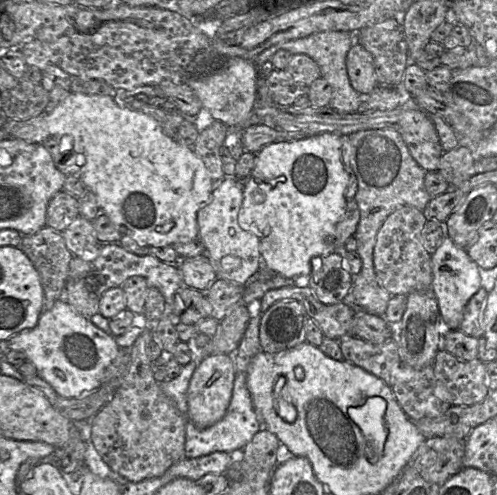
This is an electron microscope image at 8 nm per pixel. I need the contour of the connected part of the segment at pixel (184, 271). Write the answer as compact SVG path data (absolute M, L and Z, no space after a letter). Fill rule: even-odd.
M206 254L182 261L179 265L183 285L205 292L217 279L215 269Z

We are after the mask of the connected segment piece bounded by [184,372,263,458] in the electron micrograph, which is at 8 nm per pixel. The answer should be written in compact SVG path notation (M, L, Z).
M237 372L227 412L220 421L208 428L198 429L190 420L187 420L184 457L196 458L213 452L242 451L261 428L263 428L262 423L254 410L251 395L247 388L246 372Z

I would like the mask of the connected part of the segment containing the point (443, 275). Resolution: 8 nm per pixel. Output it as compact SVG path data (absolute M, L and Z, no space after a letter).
M449 236L431 253L432 292L436 297L440 314L446 330L459 330L464 309L476 292L481 288L479 267L469 257L466 250L457 246Z

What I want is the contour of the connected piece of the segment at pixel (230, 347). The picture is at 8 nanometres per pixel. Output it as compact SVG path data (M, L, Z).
M244 302L231 306L225 317L219 321L212 337L213 354L229 354L238 348L251 319Z

